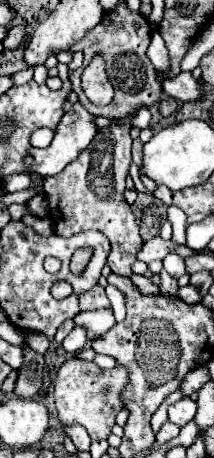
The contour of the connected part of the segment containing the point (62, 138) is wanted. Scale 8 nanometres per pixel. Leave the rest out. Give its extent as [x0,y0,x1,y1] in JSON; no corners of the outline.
[26,103,98,177]

